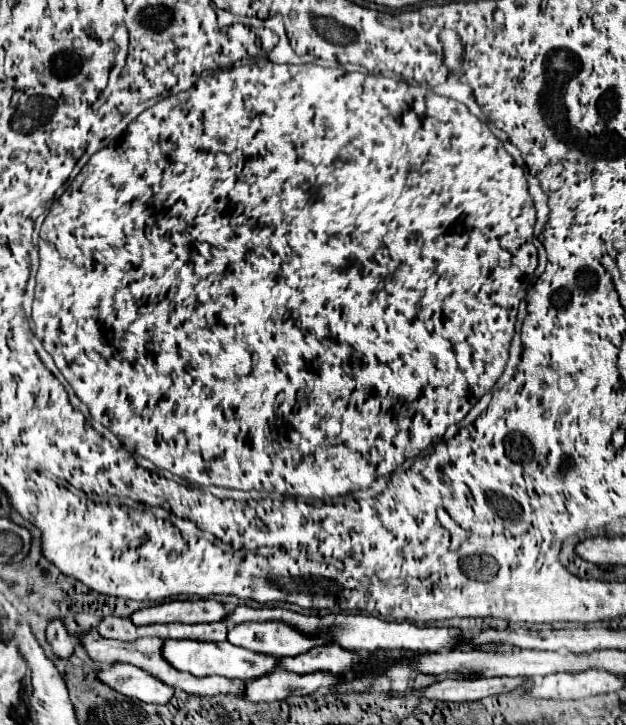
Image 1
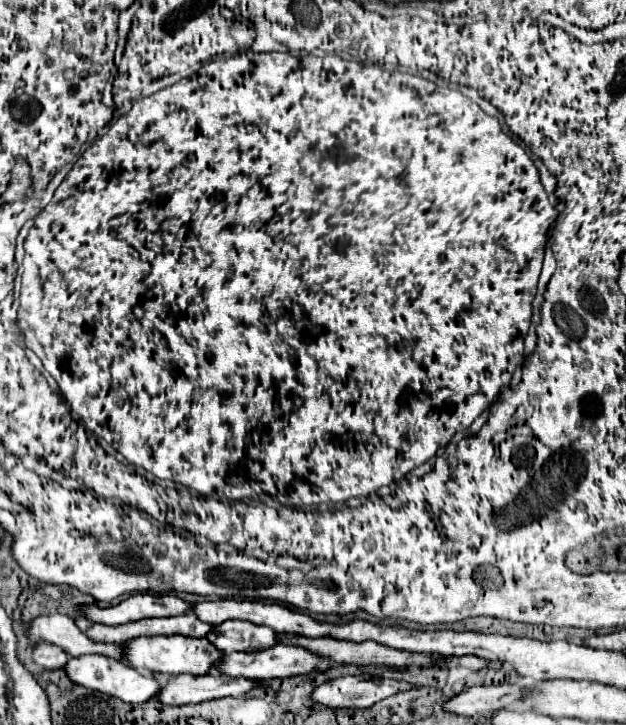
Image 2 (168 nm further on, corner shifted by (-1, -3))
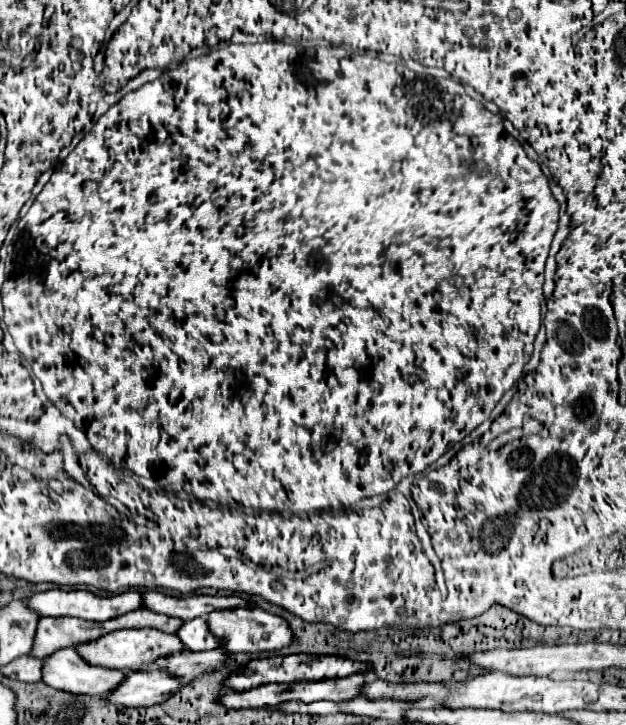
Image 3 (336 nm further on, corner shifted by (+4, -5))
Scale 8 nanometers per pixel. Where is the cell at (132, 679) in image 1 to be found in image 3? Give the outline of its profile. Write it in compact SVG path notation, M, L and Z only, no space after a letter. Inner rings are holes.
M62 648L44 658L42 680L58 690L104 698L120 686L126 672L88 664L74 648Z

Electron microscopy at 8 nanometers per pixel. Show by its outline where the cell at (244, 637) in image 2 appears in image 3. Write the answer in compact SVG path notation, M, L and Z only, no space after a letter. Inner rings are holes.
M194 618L184 622L184 626L178 630L178 638L188 650L194 652L214 650L224 644L218 636L212 636L212 632L208 632L208 622L204 618Z

